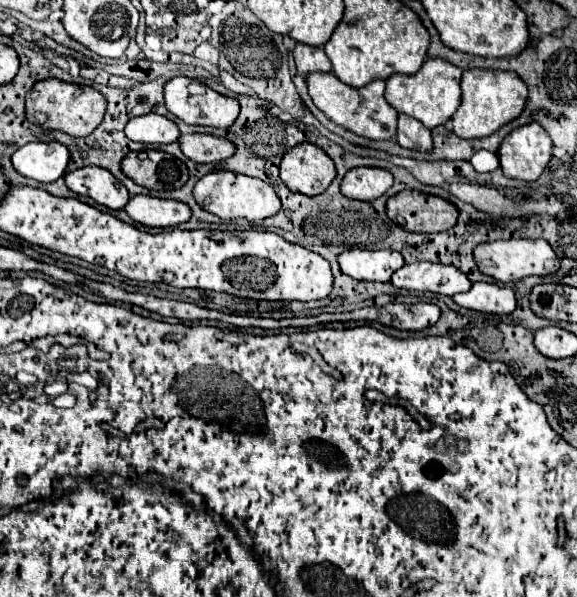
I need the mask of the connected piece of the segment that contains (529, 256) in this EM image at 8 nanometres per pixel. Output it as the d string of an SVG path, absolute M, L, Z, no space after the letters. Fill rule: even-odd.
M512 238L512 240L496 240L496 242L484 242L474 248L474 260L482 274L492 276L500 282L516 282L526 276L546 276L554 274L560 268L560 260L550 248L550 244L542 238L538 240L524 240L524 238Z

